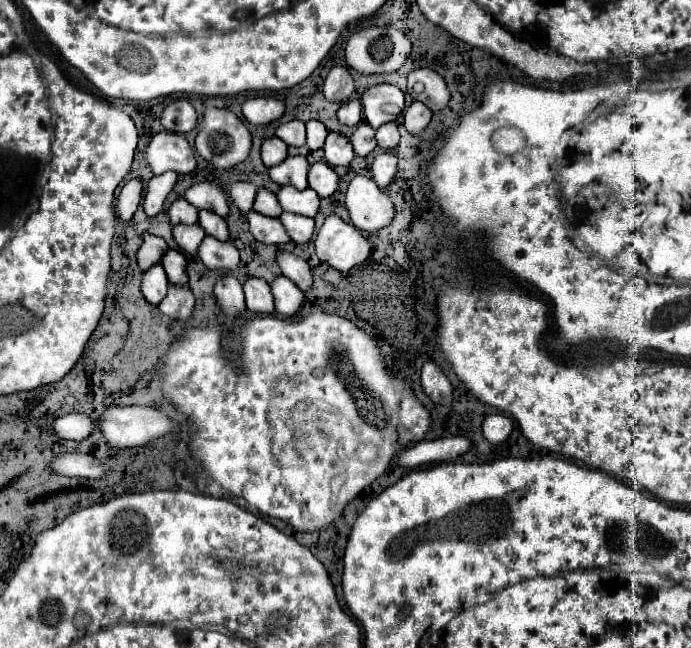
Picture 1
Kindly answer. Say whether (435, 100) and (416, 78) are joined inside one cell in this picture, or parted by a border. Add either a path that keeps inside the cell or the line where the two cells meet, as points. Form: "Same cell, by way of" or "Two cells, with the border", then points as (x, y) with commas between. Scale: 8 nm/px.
Same cell, by way of (429, 82)

